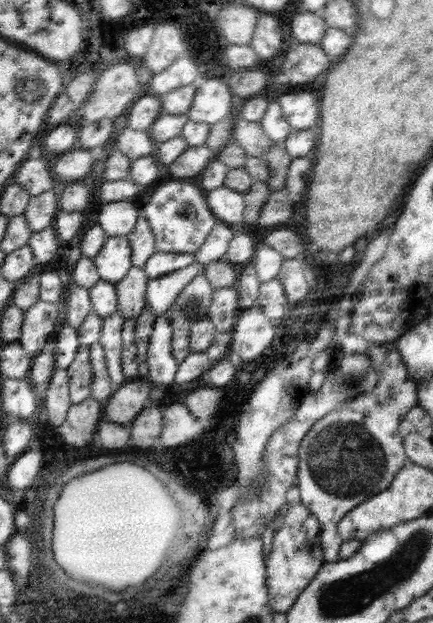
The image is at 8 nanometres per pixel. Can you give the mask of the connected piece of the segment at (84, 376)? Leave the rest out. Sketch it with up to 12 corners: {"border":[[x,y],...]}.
{"border":[[79,346],[67,375],[72,405],[91,396],[89,346]]}

